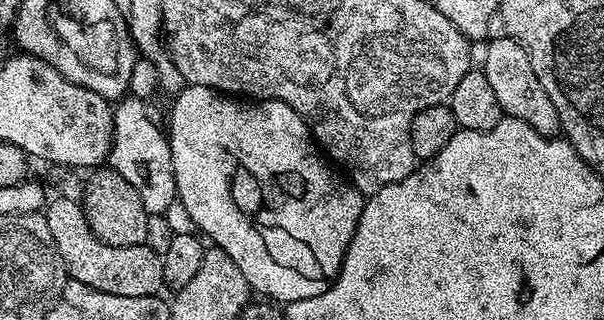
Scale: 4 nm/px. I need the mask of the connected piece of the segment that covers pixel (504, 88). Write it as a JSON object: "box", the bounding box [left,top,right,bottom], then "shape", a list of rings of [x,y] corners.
{"box":[480,37,562,136],"shape":[[[509,37],[501,38],[491,38],[485,44],[486,60],[480,63],[480,70],[492,84],[492,90],[496,92],[496,101],[500,101],[503,116],[524,121],[524,125],[532,125],[532,129],[536,129],[536,133],[541,135],[557,136],[562,126],[556,113],[556,105],[552,105],[552,97],[544,93],[544,85],[540,85],[540,77],[536,77],[536,69],[532,69],[528,53],[524,53],[524,49],[516,40]]]}

